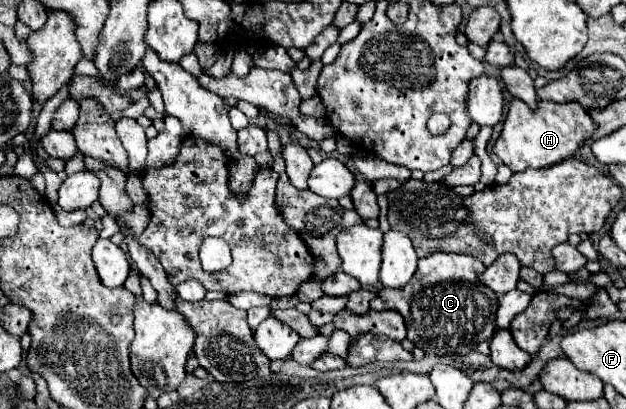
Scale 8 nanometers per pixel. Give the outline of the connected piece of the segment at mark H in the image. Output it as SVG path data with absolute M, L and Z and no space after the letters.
M513 99L509 105L507 119L503 123L503 131L493 147L493 153L513 171L525 171L527 167L533 169L545 169L553 167L575 153L583 147L583 143L595 133L597 125L589 117L585 109L577 103L549 103L549 101L539 101L539 109L533 111L529 109L521 99Z

